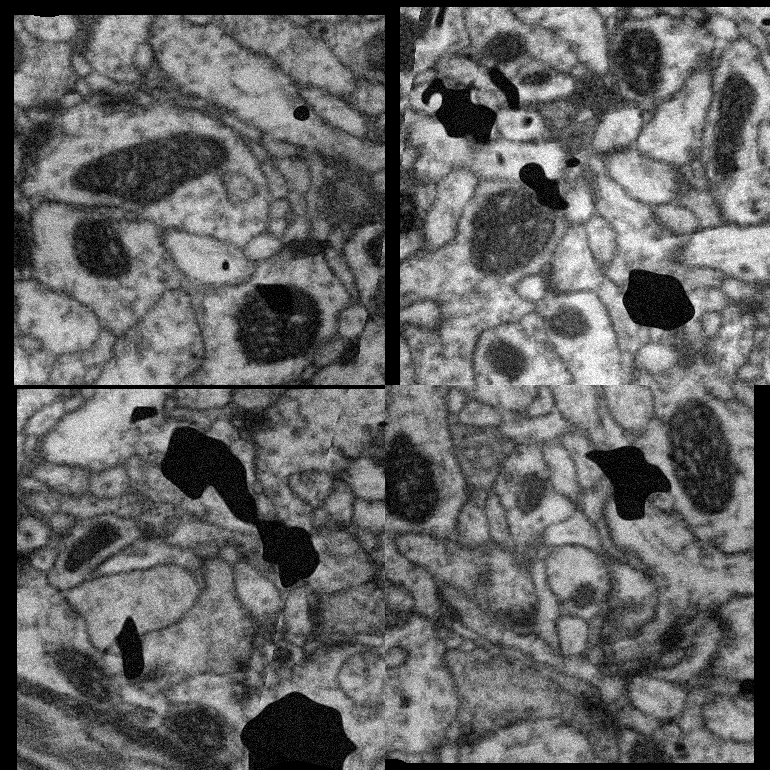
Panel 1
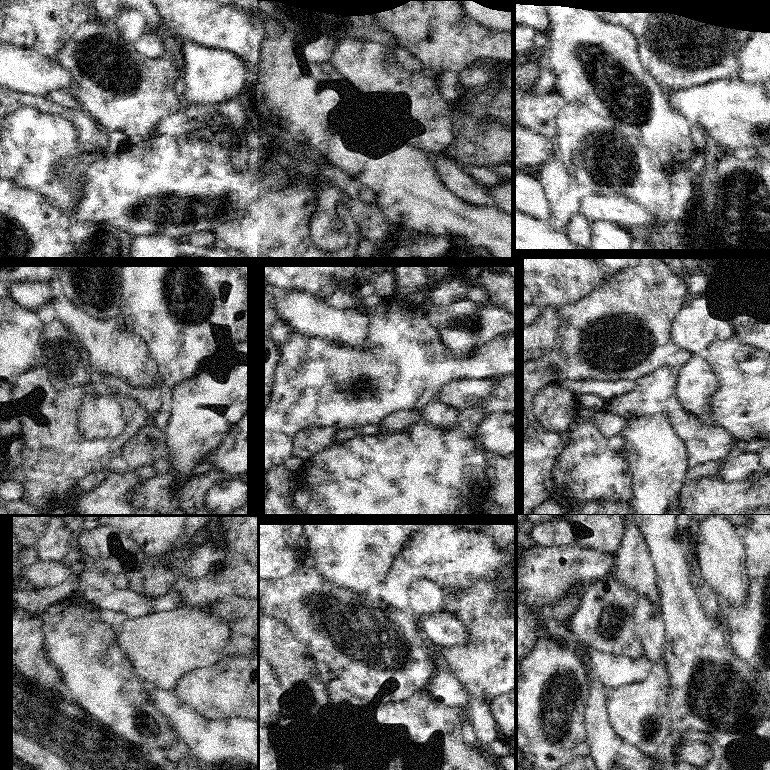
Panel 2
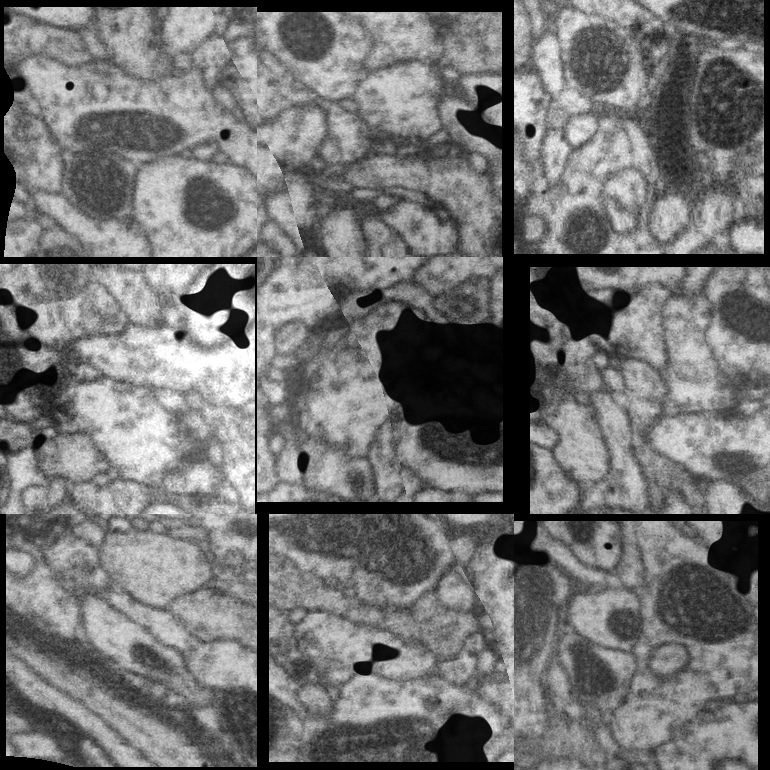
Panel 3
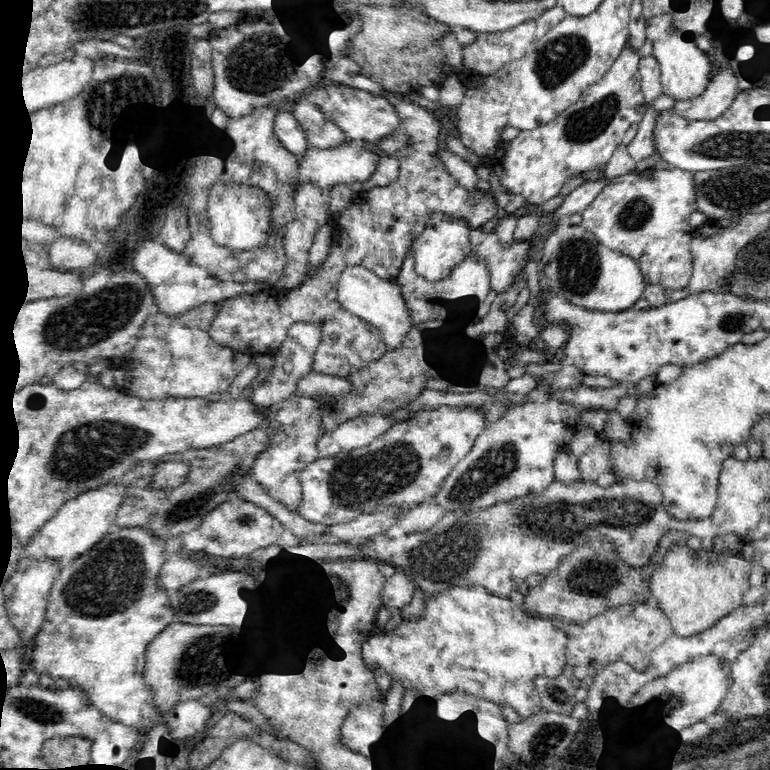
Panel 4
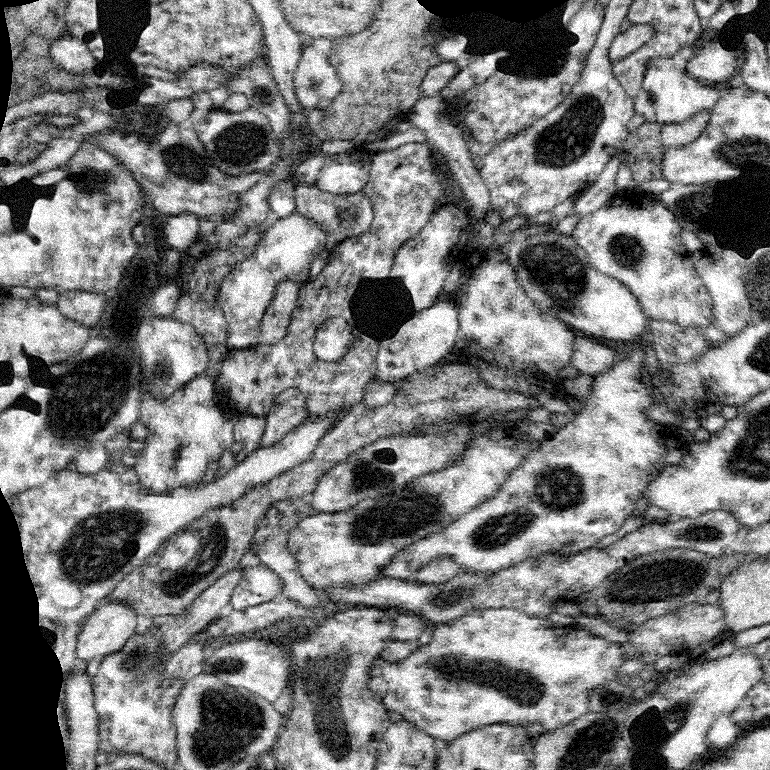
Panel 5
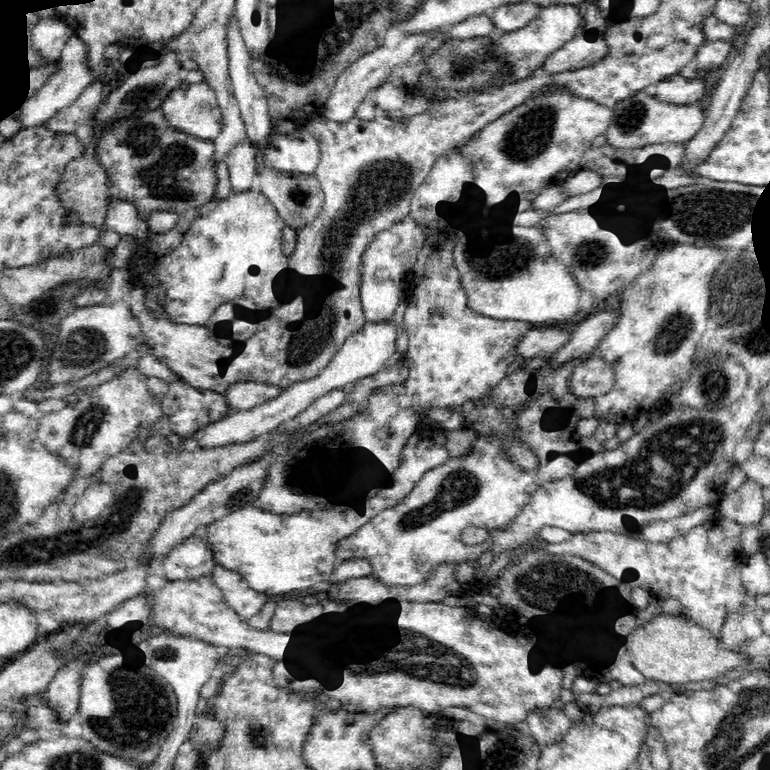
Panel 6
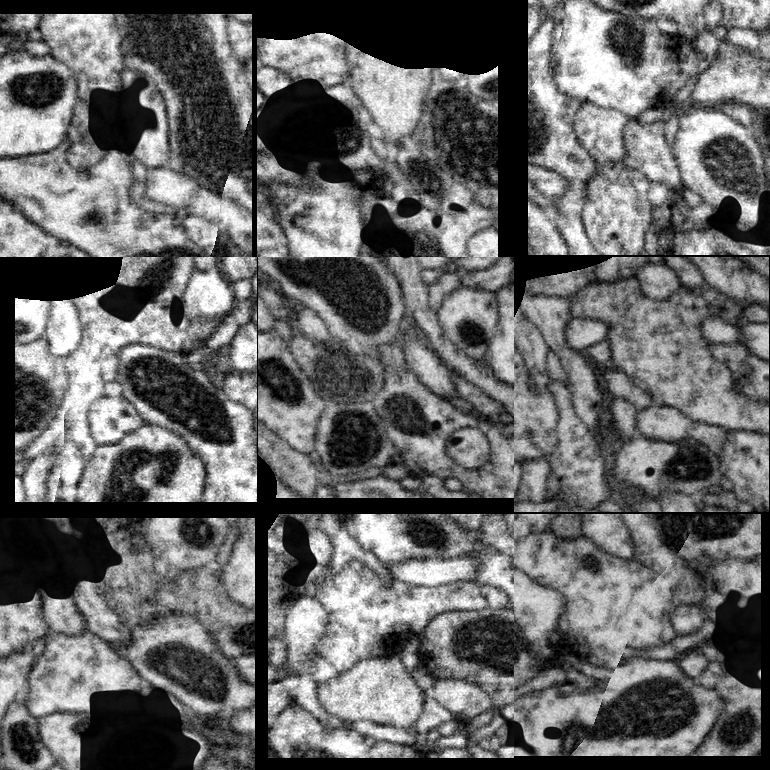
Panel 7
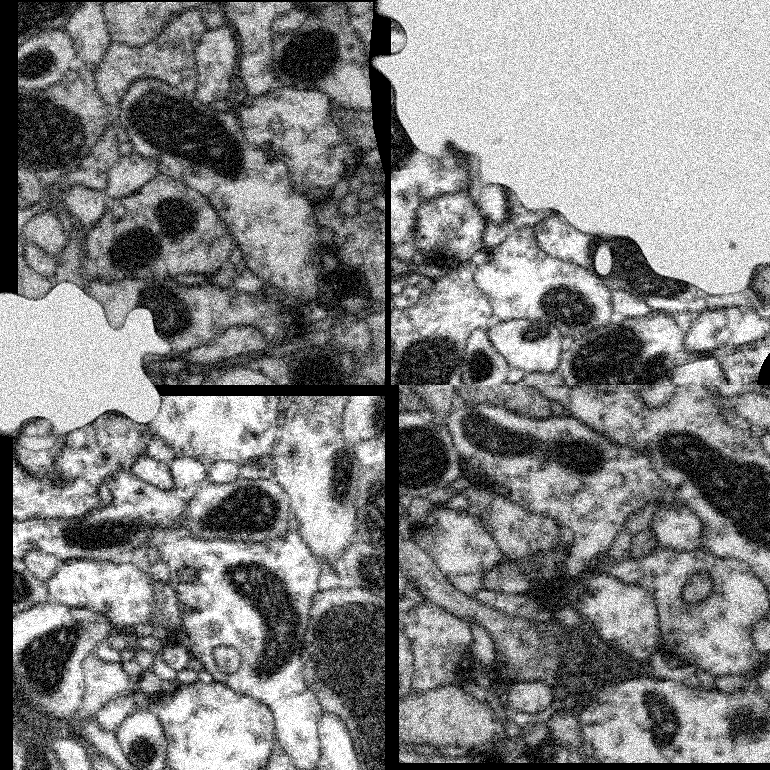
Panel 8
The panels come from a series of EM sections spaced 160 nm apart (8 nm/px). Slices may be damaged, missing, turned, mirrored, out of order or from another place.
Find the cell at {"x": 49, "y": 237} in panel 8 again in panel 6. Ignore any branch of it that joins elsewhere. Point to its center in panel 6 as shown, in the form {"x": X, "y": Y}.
{"x": 291, "y": 154}

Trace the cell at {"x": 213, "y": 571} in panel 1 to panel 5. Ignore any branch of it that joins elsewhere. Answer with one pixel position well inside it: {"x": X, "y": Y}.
{"x": 680, "y": 631}

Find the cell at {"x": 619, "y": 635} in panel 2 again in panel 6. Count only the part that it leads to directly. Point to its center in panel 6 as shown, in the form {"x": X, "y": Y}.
{"x": 193, "y": 559}

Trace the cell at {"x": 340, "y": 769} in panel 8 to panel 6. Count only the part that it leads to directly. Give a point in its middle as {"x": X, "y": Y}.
{"x": 385, "y": 271}

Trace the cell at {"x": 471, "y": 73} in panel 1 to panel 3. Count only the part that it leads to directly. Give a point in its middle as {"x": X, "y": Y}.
{"x": 487, "y": 40}

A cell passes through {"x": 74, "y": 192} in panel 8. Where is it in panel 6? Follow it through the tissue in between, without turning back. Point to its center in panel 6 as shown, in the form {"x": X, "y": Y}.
{"x": 241, "y": 163}

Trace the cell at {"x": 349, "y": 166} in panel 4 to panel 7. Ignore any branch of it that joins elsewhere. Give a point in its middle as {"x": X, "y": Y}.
{"x": 603, "y": 57}

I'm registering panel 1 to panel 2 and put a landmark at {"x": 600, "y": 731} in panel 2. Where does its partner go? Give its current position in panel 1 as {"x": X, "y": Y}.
{"x": 533, "y": 602}

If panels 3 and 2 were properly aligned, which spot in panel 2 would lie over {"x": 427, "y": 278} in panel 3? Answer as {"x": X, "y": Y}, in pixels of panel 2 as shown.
{"x": 458, "y": 409}

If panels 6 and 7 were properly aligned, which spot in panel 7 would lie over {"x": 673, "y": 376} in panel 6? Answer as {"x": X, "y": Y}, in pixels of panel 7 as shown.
{"x": 392, "y": 436}

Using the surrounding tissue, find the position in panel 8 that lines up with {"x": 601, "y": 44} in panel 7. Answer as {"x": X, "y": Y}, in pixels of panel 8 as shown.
{"x": 124, "y": 297}

